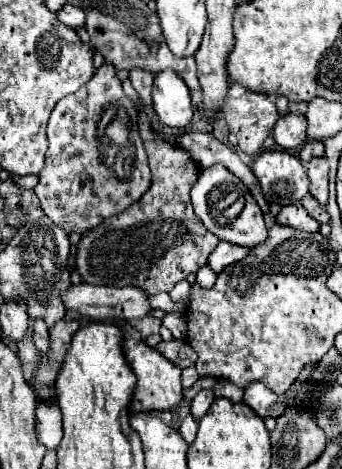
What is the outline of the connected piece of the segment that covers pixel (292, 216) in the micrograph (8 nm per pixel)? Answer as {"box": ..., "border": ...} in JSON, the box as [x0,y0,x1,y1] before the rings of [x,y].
{"box":[275,204,319,232],"border":[[[289,204],[285,206],[277,216],[275,222],[285,224],[285,226],[293,226],[297,230],[305,230],[305,232],[317,232],[319,230],[319,222],[315,218],[311,218],[307,214],[307,210],[303,210],[301,204]]]}

